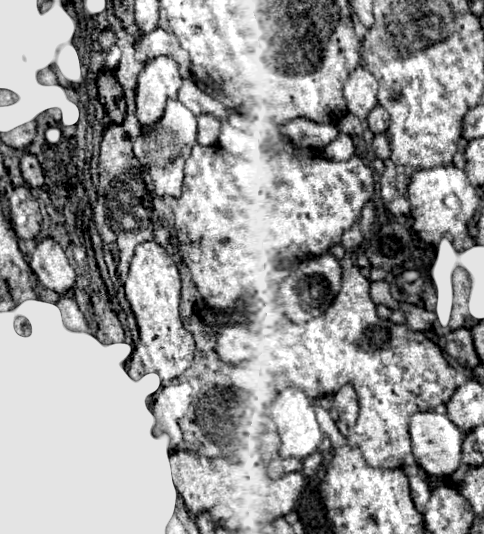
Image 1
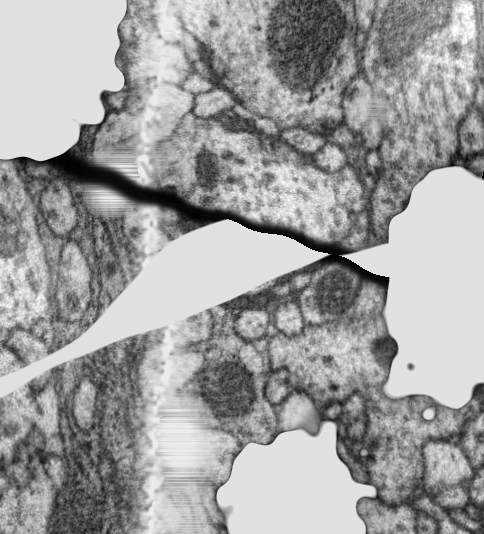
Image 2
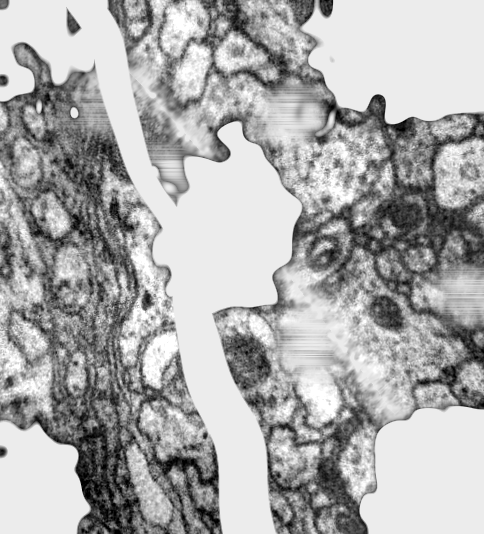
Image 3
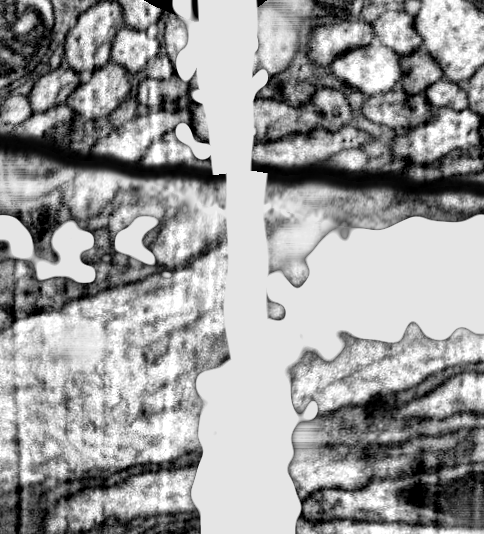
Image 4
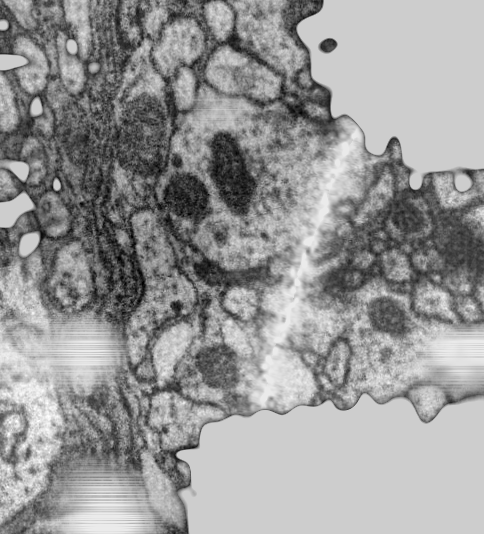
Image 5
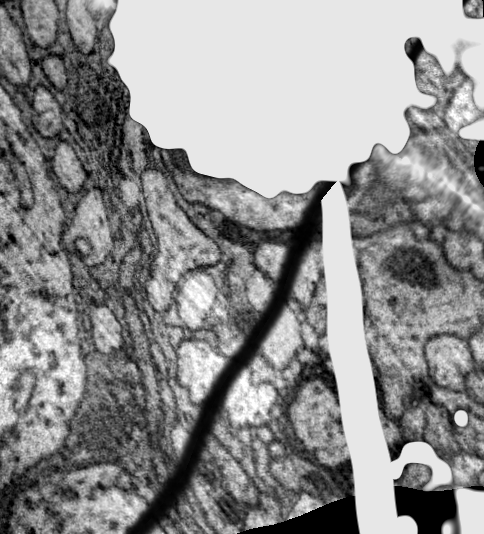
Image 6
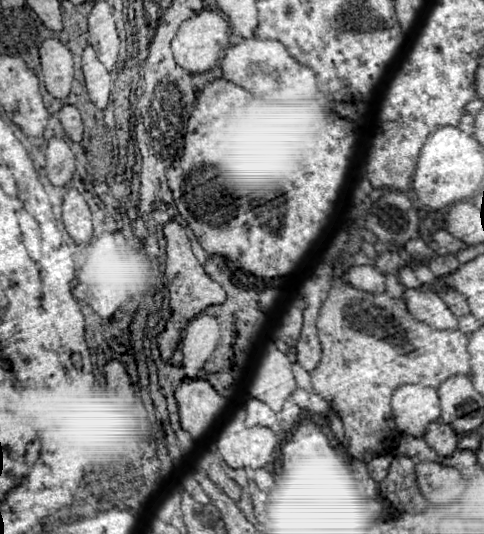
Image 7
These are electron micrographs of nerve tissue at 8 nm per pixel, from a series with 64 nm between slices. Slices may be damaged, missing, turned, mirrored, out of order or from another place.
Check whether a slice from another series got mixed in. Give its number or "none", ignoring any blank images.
4

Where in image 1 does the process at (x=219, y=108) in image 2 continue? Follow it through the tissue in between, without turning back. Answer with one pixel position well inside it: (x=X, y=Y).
(x=209, y=131)

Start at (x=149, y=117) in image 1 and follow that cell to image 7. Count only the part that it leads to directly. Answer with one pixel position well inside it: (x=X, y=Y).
(x=195, y=46)

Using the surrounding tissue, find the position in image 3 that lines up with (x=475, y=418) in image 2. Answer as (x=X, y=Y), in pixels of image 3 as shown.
(x=459, y=363)

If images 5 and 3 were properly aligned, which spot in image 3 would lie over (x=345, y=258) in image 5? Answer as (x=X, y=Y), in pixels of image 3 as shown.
(x=348, y=257)

